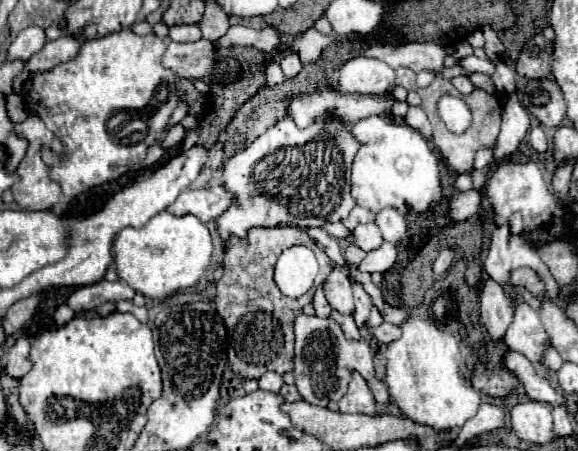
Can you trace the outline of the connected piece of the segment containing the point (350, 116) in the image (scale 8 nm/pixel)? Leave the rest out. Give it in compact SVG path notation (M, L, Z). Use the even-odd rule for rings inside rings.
M327 91L323 95L315 93L307 97L297 97L289 105L289 115L293 115L299 127L307 127L313 119L321 115L337 115L345 123L357 123L365 117L383 113L387 107L391 107L393 101L393 95L385 101L379 101L373 95L343 95L339 91Z

